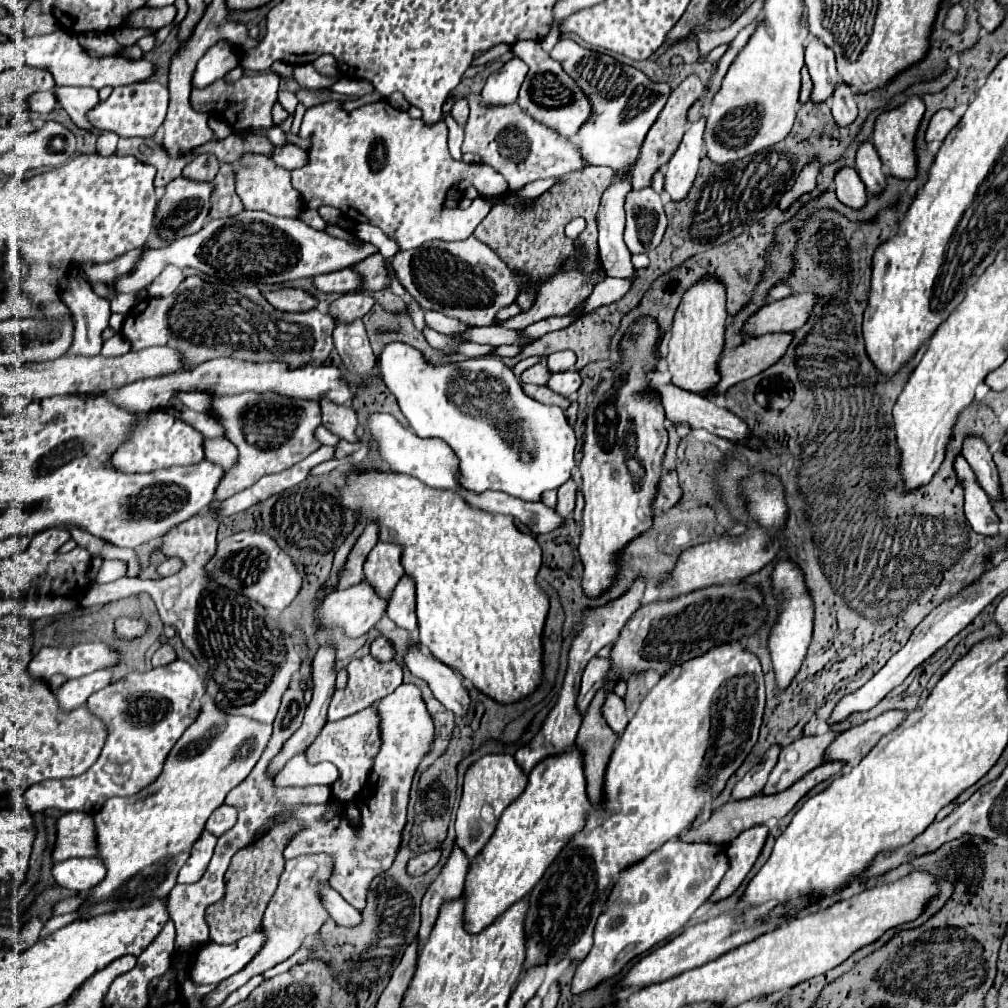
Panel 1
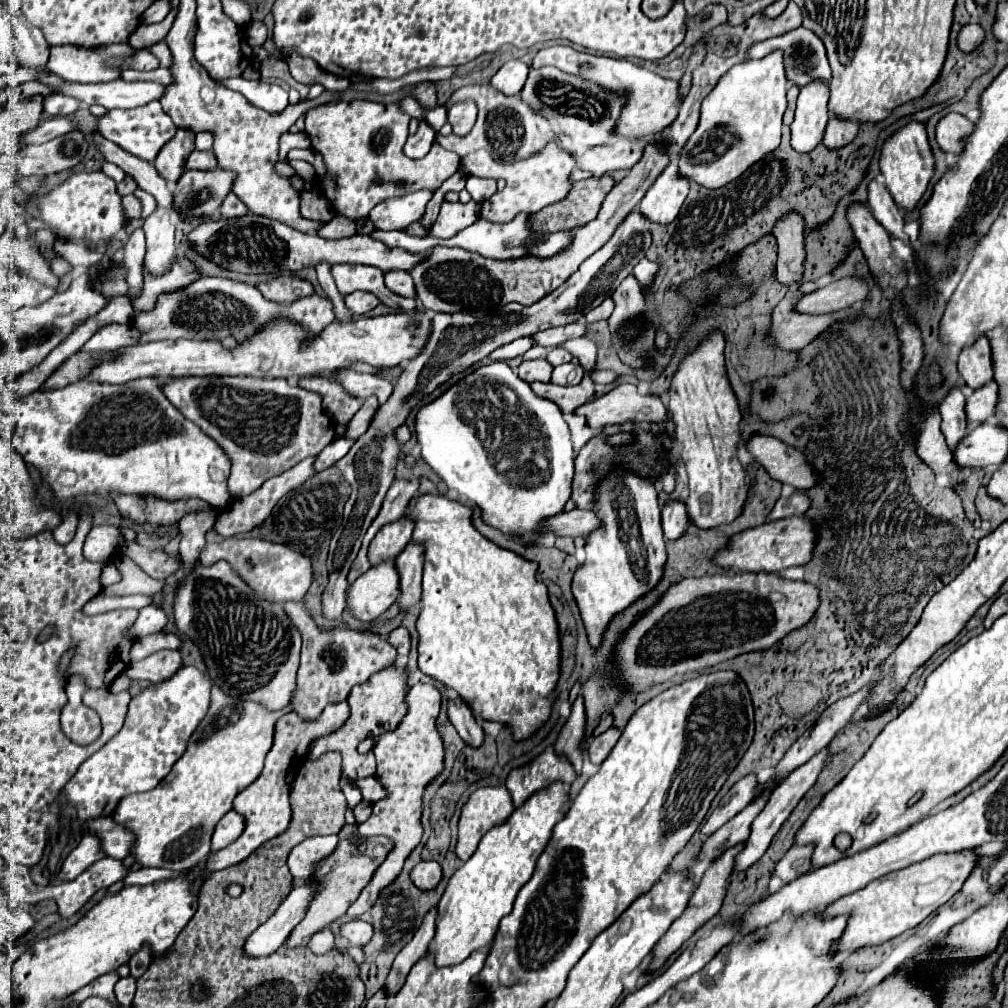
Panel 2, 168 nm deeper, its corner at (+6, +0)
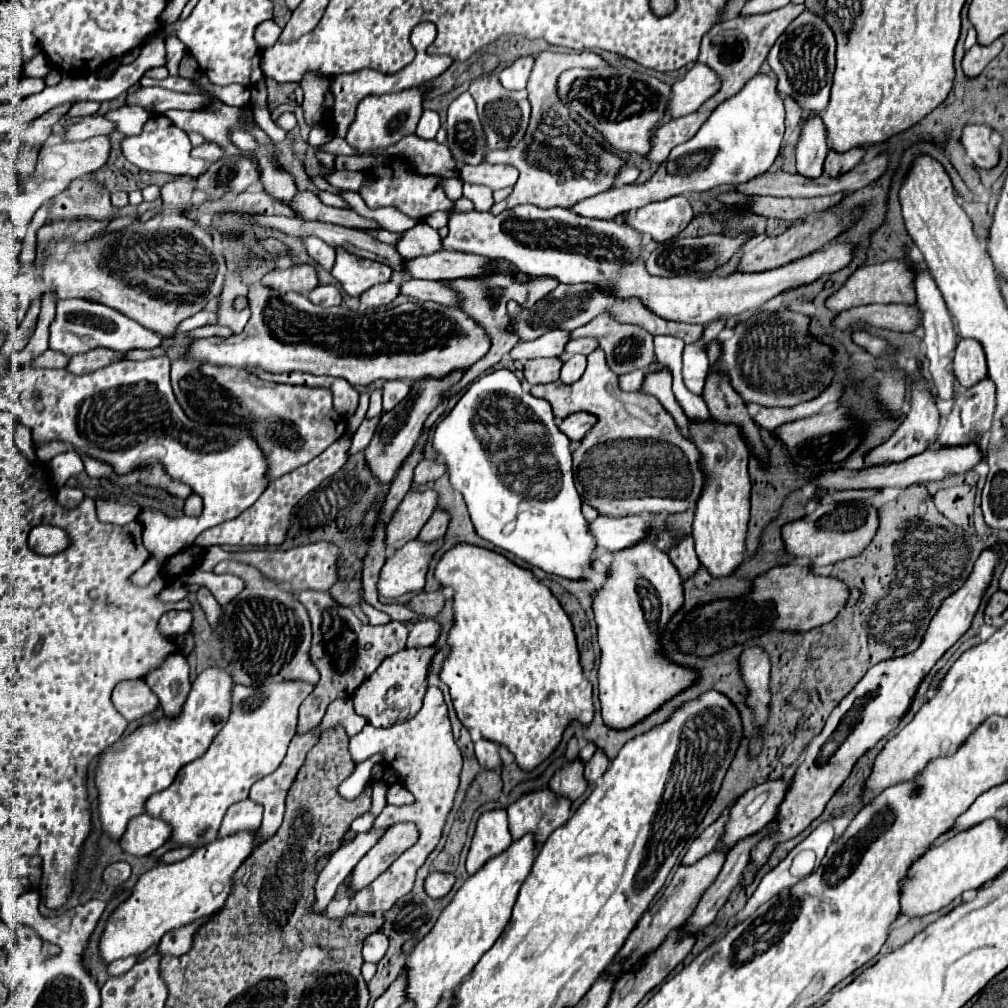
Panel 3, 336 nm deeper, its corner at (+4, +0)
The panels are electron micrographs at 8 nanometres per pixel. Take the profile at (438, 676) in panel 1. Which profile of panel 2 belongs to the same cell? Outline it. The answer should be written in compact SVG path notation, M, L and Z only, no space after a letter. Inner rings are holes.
M450 699L448 701L448 715L452 725L456 727L456 731L460 733L460 737L464 739L466 745L472 747L480 747L484 741L484 731L478 725L478 721L474 719L472 711L468 709L466 703L460 703L458 699Z

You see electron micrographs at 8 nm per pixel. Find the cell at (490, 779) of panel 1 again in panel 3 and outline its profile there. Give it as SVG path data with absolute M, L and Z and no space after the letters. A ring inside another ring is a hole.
M506 809L484 811L476 823L476 831L470 843L466 869L468 873L476 873L490 857L502 853L512 843L512 835L508 829Z

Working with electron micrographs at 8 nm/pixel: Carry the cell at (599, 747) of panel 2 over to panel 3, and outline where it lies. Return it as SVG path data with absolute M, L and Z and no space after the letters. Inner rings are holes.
M596 749L592 759L586 763L586 771L584 771L584 777L588 779L588 783L596 783L602 777L602 773L608 769L608 765L610 765L608 755L602 749Z

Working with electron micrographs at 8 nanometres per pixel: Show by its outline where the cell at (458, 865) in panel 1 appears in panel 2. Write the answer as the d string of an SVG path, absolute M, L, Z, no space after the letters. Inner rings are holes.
M432 909L426 915L426 919L424 919L422 927L416 931L414 939L394 959L394 965L392 965L392 969L388 973L386 983L384 983L384 991L386 991L388 997L394 995L396 989L402 989L402 985L404 985L404 981L406 981L412 965L420 957L424 957L424 953L428 951L428 945L430 945L430 941L434 937L434 931L436 931L436 909Z

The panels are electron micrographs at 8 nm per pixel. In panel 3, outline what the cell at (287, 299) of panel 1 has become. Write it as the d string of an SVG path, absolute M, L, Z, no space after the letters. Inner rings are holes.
M298 265L286 271L270 271L268 275L262 277L262 285L276 289L278 293L296 291L296 293L306 295L318 287L318 279L310 281L310 277L316 277L316 269L310 265Z

